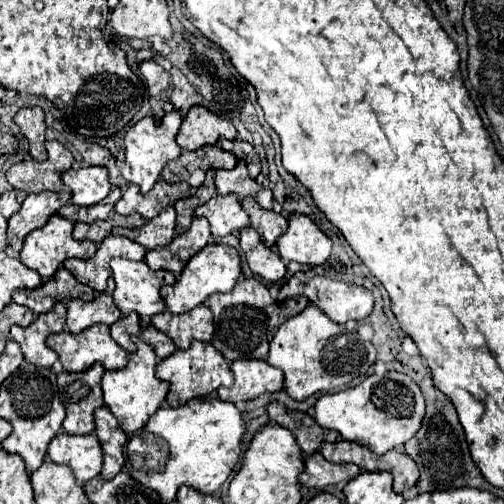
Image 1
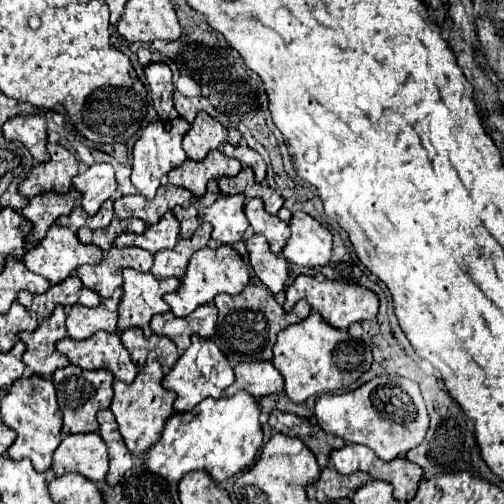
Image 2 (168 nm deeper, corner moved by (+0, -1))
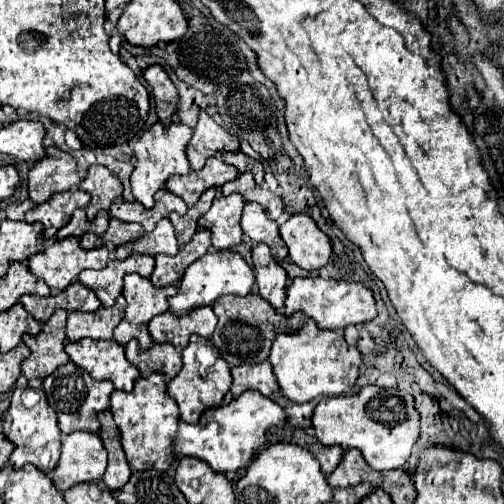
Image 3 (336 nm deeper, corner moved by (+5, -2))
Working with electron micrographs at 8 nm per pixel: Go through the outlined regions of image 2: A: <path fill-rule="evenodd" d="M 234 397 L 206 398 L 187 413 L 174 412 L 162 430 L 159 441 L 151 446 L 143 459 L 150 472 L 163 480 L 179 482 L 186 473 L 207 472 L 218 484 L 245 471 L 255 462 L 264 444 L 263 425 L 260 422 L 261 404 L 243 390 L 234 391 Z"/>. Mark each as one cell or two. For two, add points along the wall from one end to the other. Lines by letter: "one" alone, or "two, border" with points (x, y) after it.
A: one

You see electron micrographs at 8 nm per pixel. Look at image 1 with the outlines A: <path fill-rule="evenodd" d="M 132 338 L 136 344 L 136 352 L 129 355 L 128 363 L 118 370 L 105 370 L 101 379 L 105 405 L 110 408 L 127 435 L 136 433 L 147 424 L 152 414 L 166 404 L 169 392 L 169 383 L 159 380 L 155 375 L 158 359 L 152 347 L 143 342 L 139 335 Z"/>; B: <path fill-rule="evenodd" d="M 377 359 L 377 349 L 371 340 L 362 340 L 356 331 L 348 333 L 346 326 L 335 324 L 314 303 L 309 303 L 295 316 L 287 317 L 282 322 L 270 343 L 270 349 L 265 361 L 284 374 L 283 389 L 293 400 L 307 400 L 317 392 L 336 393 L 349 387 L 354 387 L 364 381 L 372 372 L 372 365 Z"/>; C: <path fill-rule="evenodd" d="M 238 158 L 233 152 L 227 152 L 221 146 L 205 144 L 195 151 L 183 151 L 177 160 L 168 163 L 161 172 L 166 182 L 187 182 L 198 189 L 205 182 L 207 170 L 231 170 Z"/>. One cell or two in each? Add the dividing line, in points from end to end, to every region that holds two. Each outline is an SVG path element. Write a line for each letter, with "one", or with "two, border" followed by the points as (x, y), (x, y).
A: one
B: one
C: one

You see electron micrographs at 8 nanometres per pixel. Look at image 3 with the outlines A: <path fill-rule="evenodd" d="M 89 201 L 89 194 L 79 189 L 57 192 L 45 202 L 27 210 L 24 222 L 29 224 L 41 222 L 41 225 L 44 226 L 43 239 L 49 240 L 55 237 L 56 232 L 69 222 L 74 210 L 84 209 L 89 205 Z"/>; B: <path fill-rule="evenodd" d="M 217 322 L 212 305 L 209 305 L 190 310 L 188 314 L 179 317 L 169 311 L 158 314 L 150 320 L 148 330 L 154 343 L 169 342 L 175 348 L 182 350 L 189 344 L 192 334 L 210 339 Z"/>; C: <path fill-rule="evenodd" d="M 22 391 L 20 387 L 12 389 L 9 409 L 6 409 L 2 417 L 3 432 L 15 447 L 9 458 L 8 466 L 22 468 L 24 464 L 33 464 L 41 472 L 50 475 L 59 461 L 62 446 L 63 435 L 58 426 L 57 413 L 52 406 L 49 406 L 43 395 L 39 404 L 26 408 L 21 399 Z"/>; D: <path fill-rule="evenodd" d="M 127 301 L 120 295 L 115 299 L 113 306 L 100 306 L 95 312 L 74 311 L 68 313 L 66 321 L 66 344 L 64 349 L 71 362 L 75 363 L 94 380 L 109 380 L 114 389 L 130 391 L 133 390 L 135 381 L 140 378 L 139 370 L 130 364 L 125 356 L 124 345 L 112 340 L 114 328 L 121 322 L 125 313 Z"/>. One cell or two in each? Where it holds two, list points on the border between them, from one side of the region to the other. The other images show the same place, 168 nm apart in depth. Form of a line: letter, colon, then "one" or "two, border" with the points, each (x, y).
A: one
B: one
C: one
D: two, border (111, 339), (82, 337), (75, 341), (67, 340)

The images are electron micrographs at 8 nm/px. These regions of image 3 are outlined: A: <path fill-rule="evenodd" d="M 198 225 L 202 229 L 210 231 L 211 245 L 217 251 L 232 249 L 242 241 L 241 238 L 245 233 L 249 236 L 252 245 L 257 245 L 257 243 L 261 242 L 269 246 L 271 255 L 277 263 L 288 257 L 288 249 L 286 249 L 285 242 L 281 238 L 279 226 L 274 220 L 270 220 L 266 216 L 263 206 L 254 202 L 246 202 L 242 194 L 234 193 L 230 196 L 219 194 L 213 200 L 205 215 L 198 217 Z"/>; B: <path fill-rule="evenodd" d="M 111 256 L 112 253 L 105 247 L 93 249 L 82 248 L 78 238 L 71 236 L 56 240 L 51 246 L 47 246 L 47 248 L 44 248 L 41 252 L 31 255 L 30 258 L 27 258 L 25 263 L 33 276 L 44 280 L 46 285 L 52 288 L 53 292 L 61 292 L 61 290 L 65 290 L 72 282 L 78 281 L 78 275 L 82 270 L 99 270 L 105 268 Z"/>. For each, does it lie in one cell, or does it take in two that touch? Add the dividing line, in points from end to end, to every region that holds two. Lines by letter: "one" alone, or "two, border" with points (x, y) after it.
A: two, border (246, 202), (242, 207), (239, 219), (240, 228), (244, 232)
B: one

